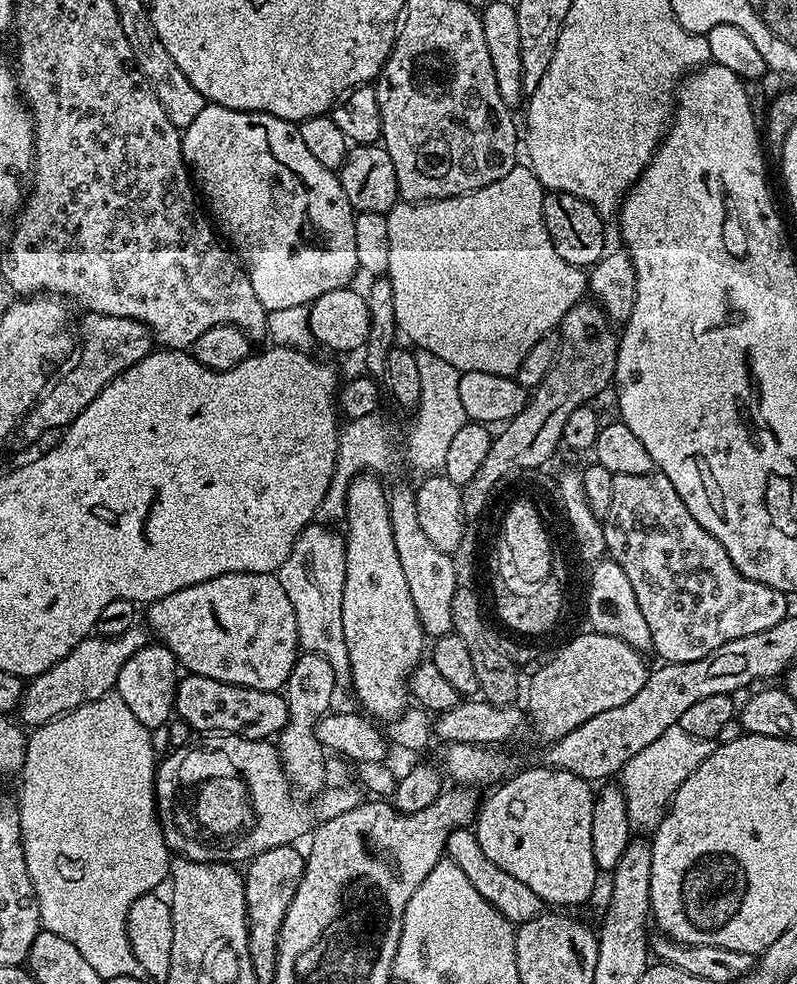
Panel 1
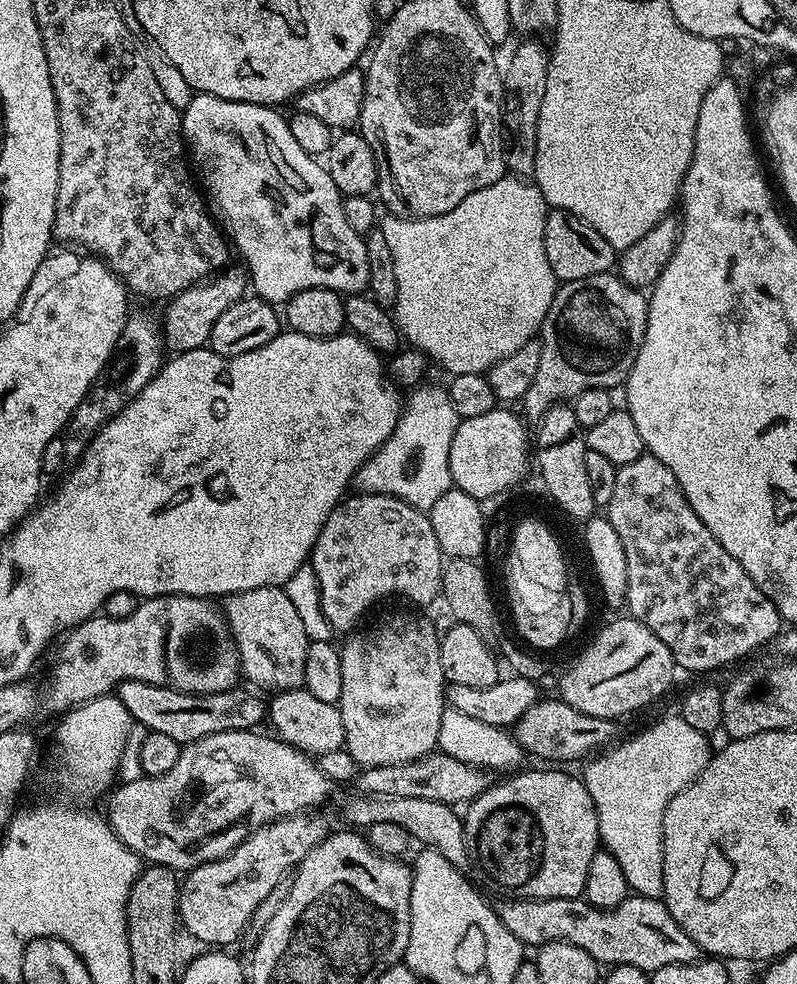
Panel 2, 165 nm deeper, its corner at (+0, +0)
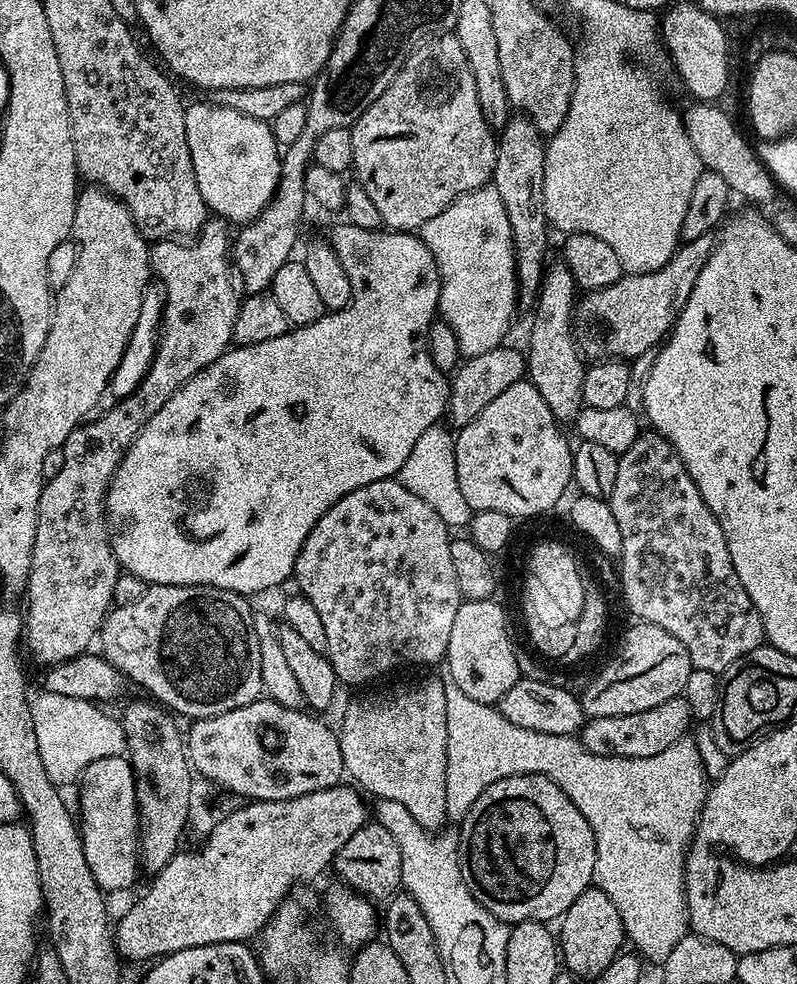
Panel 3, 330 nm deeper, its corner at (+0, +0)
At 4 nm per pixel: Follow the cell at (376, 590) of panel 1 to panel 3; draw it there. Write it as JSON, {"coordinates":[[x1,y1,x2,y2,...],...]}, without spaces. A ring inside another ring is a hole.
{"coordinates":[[428,680,417,688,401,694,397,700,372,700,360,716,348,716,338,728,342,746,345,773,357,780,355,783,369,797,389,800,406,806,410,814,429,830,440,830,448,820,446,812,446,694,445,681]]}

